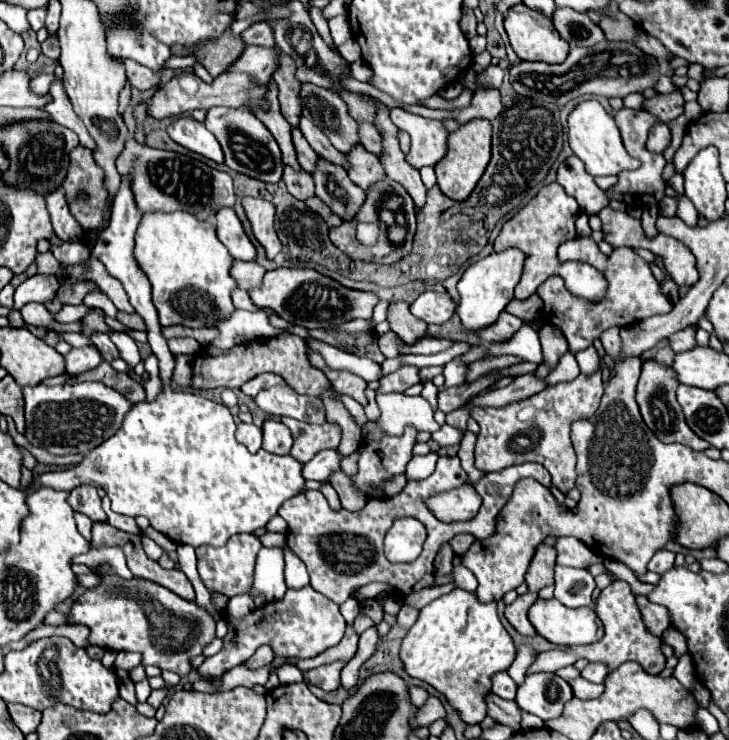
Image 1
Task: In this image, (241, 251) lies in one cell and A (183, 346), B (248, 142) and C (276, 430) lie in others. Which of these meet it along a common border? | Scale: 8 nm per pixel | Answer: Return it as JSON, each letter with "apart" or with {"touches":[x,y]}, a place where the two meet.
{"A":"apart","B":"apart","C":"apart"}

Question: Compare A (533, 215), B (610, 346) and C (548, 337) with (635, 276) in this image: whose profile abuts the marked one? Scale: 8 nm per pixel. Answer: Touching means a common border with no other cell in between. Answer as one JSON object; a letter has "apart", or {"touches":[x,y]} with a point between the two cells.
{"A":{"touches":[560,245]},"B":{"touches":[607,328]},"C":{"touches":[561,333]}}

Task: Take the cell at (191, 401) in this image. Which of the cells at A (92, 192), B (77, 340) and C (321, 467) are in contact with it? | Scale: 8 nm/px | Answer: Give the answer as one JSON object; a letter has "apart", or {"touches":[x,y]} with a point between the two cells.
{"A":{"touches":[107,216]},"B":"apart","C":{"touches":[301,473]}}

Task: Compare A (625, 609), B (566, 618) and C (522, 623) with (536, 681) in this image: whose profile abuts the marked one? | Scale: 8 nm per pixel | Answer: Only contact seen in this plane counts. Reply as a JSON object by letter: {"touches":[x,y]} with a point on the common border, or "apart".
{"A":{"touches":[540,672]},"B":"apart","C":"apart"}

